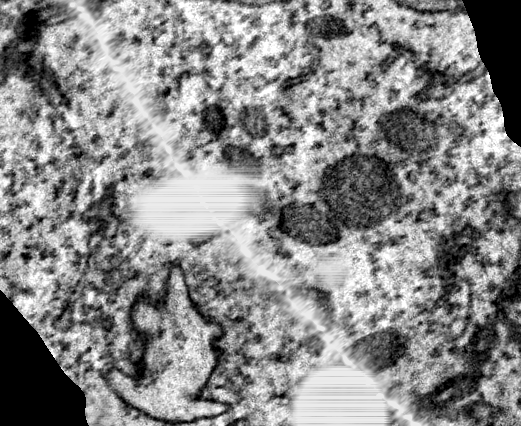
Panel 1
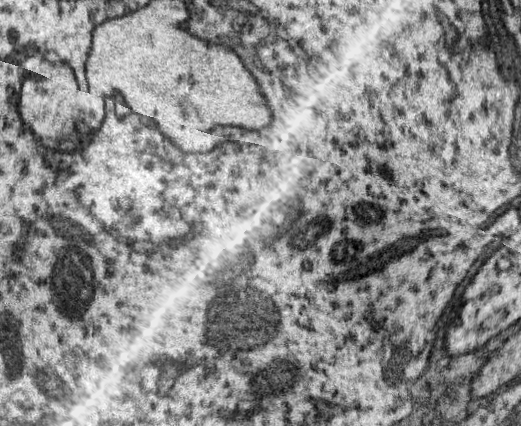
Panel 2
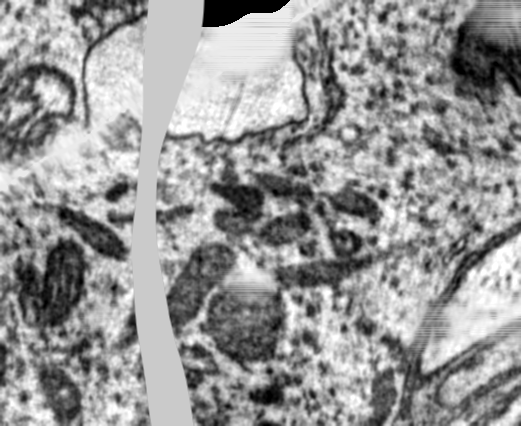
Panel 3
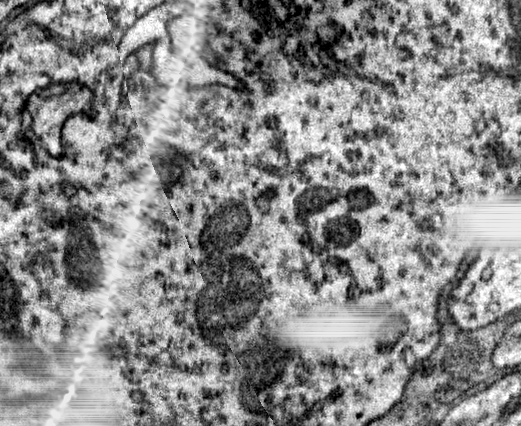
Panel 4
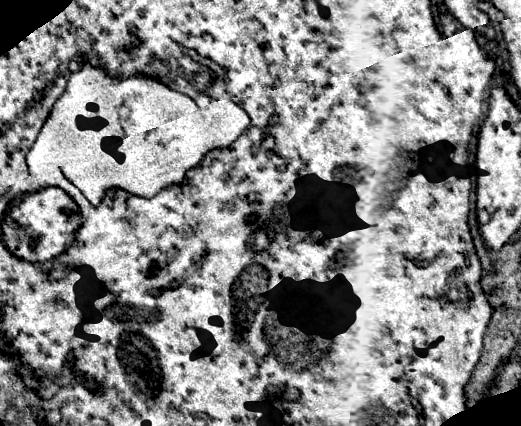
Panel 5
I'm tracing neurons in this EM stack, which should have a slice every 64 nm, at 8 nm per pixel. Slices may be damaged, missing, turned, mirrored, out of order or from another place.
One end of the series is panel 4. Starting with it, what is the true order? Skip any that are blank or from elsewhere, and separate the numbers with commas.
4, 1, 2, 5, 3

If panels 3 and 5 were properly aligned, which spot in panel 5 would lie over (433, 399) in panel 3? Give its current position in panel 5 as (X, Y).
(513, 278)

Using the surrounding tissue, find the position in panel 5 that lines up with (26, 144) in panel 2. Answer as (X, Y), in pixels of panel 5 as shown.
(30, 269)

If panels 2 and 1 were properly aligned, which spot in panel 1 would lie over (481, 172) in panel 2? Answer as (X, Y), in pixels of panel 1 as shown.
(113, 20)

